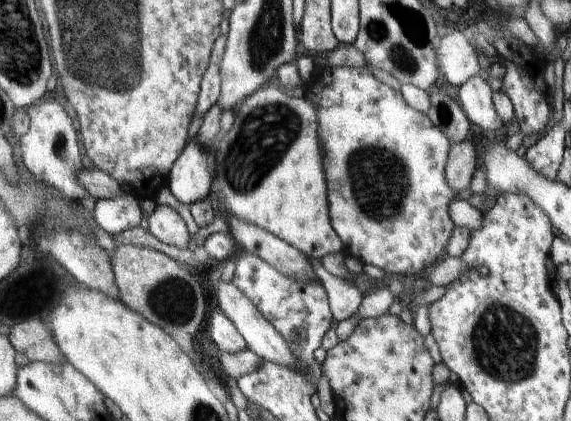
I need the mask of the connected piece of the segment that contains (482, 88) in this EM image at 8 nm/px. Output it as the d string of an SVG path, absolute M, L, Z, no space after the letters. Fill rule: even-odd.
M485 74L474 75L458 87L458 97L462 101L462 109L469 121L474 125L488 130L496 131L503 126L496 109L494 109L492 90L486 81Z

